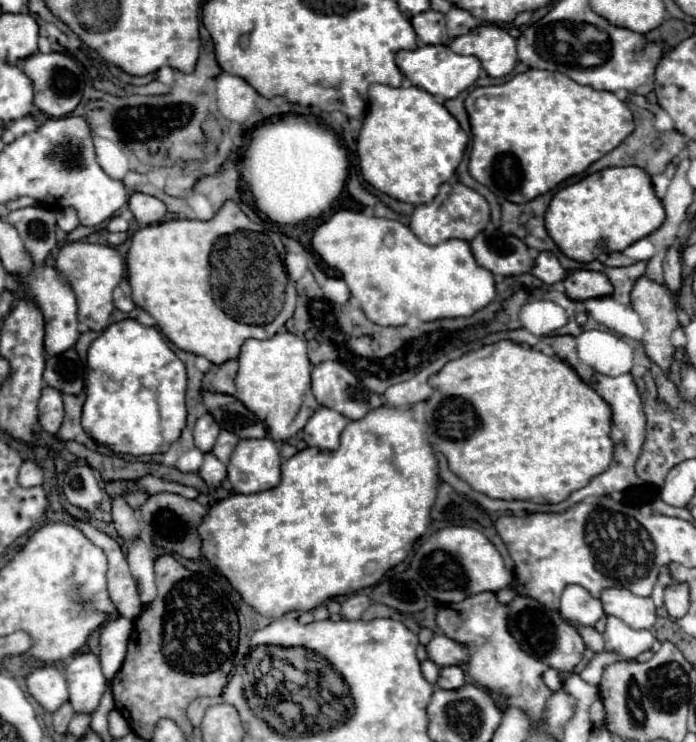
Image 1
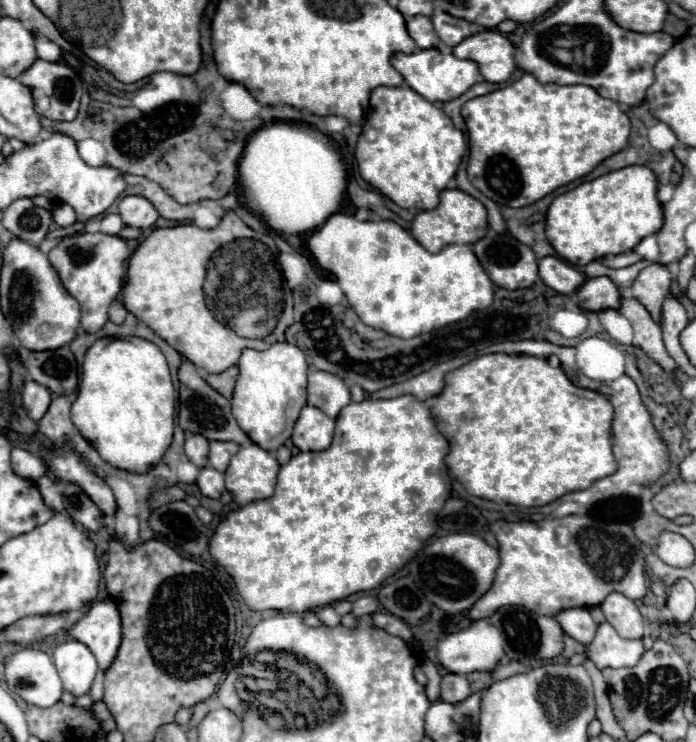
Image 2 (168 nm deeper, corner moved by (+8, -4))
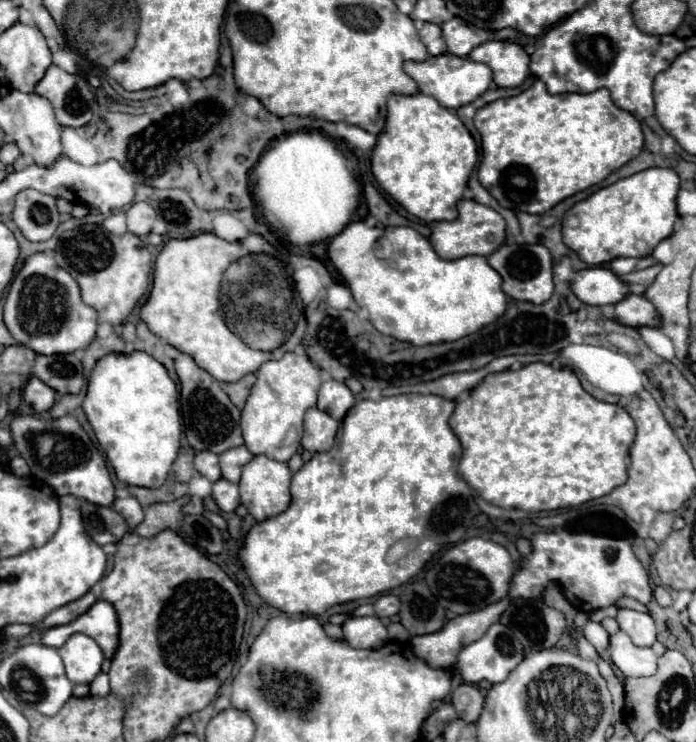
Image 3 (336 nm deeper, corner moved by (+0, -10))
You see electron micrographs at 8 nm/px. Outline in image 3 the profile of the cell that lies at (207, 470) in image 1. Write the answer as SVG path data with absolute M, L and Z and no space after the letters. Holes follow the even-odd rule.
M220 478L218 482L212 484L212 494L214 494L214 500L216 504L220 506L220 510L224 512L234 512L236 506L240 504L240 496L238 496L238 484L232 484L224 478Z

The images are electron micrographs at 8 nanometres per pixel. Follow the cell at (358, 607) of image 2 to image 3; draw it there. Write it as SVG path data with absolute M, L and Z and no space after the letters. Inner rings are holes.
M384 594L384 596L380 596L380 598L376 600L374 608L376 608L376 614L378 614L380 618L394 616L394 614L398 614L398 610L400 610L400 598L394 596L394 594Z

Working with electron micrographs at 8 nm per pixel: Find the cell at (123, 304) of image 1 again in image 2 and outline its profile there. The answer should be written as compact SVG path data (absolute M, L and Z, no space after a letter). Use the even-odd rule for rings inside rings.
M114 300L112 304L110 304L110 310L108 310L108 314L110 314L110 320L114 322L114 324L122 324L124 322L124 318L126 318L126 308L118 302L118 300Z

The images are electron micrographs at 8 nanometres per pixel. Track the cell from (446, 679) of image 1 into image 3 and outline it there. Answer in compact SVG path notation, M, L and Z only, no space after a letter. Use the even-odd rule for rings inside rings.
M462 684L452 692L452 704L458 712L458 716L466 722L476 722L480 712L482 712L482 704L484 704L484 696L480 694L478 686L472 684Z

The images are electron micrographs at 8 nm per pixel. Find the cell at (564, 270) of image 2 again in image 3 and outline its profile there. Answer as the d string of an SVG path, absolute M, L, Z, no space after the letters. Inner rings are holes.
M596 266L576 272L572 282L574 294L590 306L618 304L630 294L630 284L620 280L612 270Z

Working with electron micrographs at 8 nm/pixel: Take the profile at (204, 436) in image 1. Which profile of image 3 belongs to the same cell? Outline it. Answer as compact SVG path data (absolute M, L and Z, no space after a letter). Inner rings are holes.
M198 452L196 458L194 458L194 468L204 476L208 478L210 482L216 482L222 478L222 472L220 472L220 466L218 466L218 456L212 454L212 452Z

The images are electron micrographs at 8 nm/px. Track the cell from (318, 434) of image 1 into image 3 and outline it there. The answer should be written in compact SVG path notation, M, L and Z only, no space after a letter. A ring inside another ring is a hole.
M310 408L304 418L302 446L310 452L326 452L332 448L338 432L338 422L318 408Z

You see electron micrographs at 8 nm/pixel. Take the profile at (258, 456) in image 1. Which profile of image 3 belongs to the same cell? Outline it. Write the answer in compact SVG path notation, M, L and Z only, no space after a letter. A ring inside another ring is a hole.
M254 456L248 466L244 466L242 480L240 480L240 498L242 504L248 508L248 512L258 520L264 522L268 518L278 516L290 506L290 478L292 472L288 470L288 464L270 460L268 456Z

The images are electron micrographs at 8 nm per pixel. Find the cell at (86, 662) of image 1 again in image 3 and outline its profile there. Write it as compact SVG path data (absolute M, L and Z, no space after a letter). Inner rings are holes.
M80 632L72 634L58 652L64 660L68 678L76 684L92 682L100 672L100 664L104 660L100 646L90 636Z

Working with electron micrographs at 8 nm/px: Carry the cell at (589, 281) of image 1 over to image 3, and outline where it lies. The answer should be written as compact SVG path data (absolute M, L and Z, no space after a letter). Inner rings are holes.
M630 294L624 298L624 302L618 302L614 306L616 310L616 322L632 328L642 328L642 326L660 326L662 318L656 312L654 304L646 300L644 296Z

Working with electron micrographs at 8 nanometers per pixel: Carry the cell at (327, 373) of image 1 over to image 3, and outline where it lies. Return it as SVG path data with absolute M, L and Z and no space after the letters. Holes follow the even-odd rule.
M328 380L320 386L318 408L332 414L332 418L336 418L338 422L354 406L354 402L356 402L356 396L348 390L348 386L344 382Z

